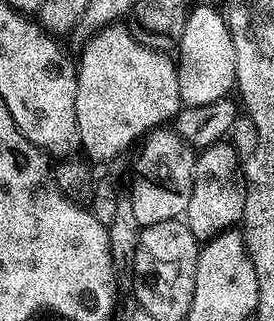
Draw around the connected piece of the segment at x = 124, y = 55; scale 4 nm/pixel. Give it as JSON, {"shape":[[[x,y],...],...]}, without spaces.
{"shape":[[[117,22],[86,40],[77,64],[75,94],[81,152],[90,161],[113,160],[150,130],[168,125],[182,109],[177,66],[166,53],[135,42],[128,27]]]}

